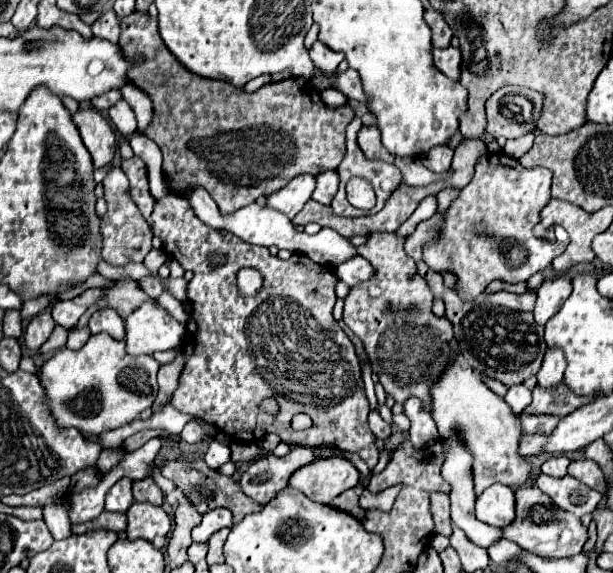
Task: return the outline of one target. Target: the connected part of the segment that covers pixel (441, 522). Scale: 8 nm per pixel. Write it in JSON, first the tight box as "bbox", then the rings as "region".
{"bbox":[431,493,451,537],"region":[[[447,493],[431,495],[431,517],[435,523],[435,531],[449,537],[451,535],[451,517],[449,517],[449,495]]]}

